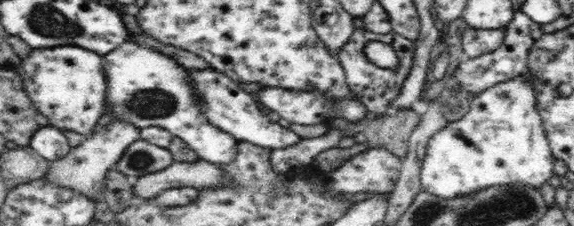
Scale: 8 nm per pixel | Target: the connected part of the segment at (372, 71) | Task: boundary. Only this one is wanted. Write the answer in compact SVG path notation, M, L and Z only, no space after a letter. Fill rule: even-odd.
M359 28L353 32L348 44L345 44L338 53L338 60L344 69L351 93L368 109L368 113L373 113L373 115L390 114L390 107L394 99L397 99L397 96L399 96L403 83L408 78L410 70L413 69L415 49L413 41L400 36L397 32L391 31L388 34L379 35L365 30L365 28ZM375 41L390 45L395 49L396 56L400 60L400 66L397 69L380 68L370 62L368 56L364 54L365 47Z

